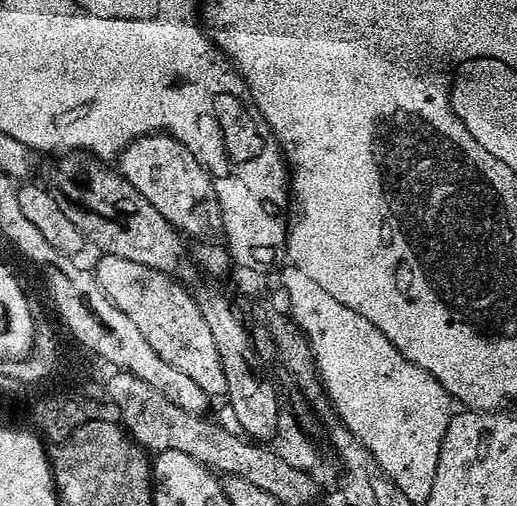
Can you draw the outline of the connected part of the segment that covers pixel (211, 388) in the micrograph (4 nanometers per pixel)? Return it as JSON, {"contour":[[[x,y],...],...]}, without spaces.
{"contour":[[[101,254],[98,259],[95,273],[103,292],[107,292],[111,301],[131,316],[131,321],[139,332],[143,332],[147,344],[151,344],[151,348],[155,348],[167,364],[175,364],[179,372],[191,376],[203,392],[210,396],[224,395],[227,376],[223,376],[223,364],[215,348],[215,339],[207,328],[207,320],[203,320],[203,312],[199,312],[196,297],[173,282],[177,280],[170,275],[135,264],[135,260],[123,260],[110,254]]]}

